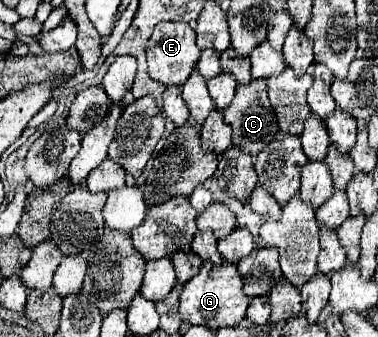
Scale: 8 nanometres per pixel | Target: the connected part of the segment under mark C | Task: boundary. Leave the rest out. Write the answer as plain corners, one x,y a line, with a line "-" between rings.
263,78
251,80
247,86
239,86
235,92
235,98
227,110
223,110
223,120
233,128
233,146
239,146
239,150
247,150
247,154
259,154
271,138
279,132
277,120
273,114
273,108
267,98
267,82

